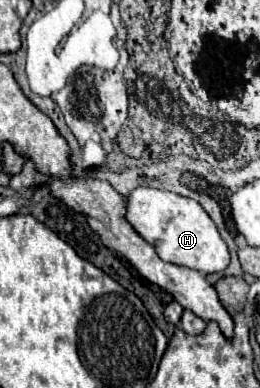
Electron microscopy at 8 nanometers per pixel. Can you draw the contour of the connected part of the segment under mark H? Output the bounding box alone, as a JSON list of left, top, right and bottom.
[127,188,229,274]

